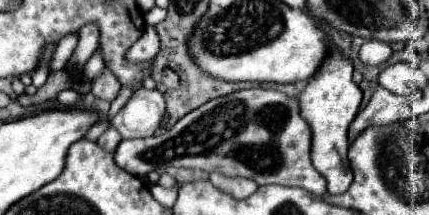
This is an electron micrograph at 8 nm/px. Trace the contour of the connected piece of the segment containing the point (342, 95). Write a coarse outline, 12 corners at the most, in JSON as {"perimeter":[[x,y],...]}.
{"perimeter":[[331,47],[299,95],[329,195],[349,189],[353,63]]}

